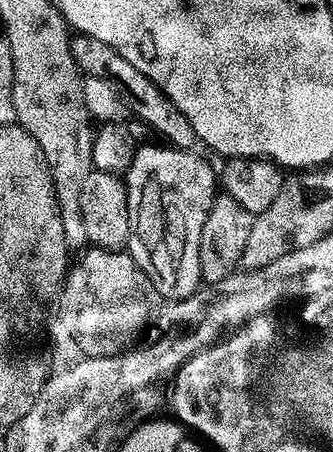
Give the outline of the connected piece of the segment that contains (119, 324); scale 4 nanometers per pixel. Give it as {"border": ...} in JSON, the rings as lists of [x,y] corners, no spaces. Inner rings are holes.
{"border":[[[89,246],[80,256],[81,261],[78,264],[76,261],[65,273],[59,297],[63,321],[75,333],[88,357],[128,352],[142,339],[141,331],[153,316],[153,283],[128,251],[112,252]]]}

